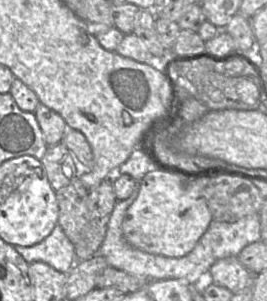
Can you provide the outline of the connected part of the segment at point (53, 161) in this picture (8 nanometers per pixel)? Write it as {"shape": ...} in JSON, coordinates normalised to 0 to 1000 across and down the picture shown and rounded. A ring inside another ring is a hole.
{"shape":[[[236,475],[180,488],[150,535],[206,638],[255,618],[277,591],[288,591],[273,522]]]}

